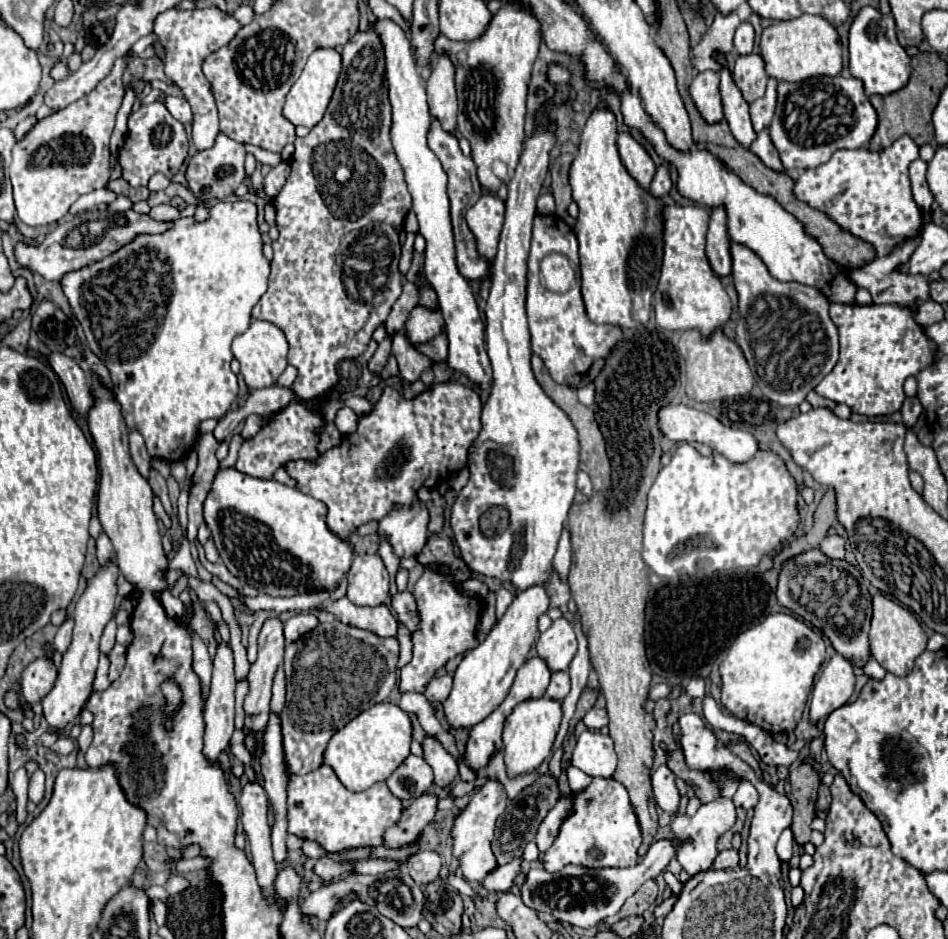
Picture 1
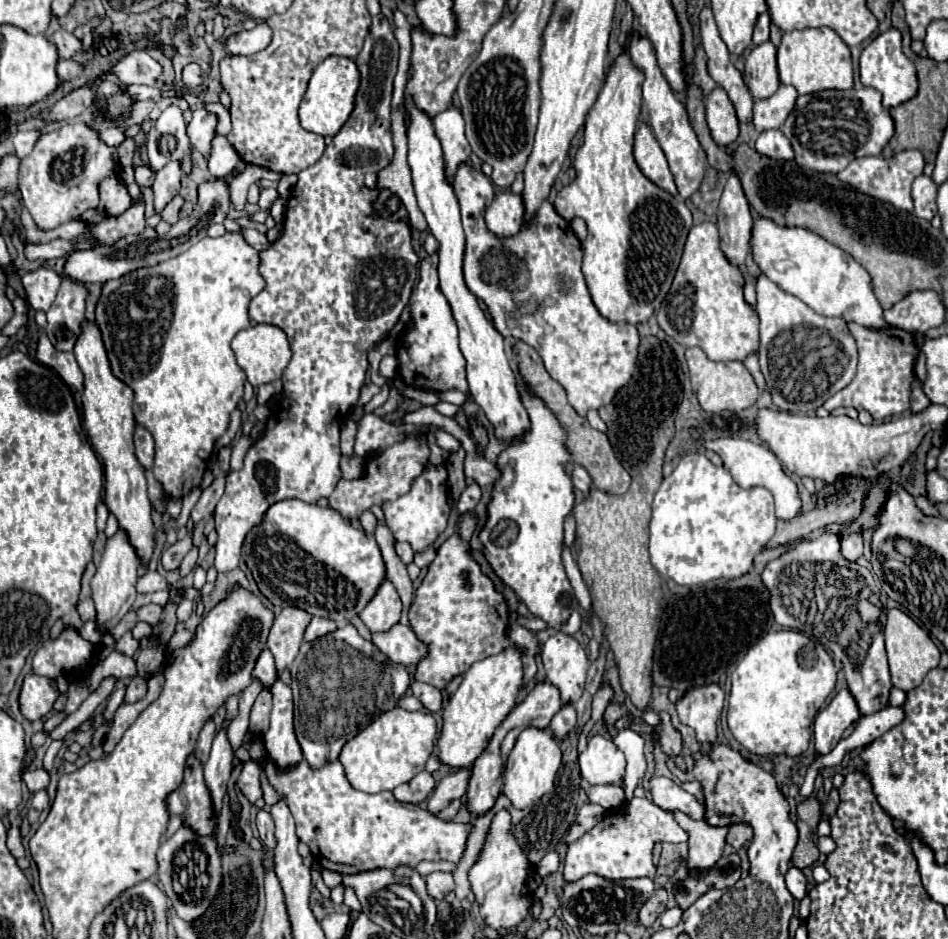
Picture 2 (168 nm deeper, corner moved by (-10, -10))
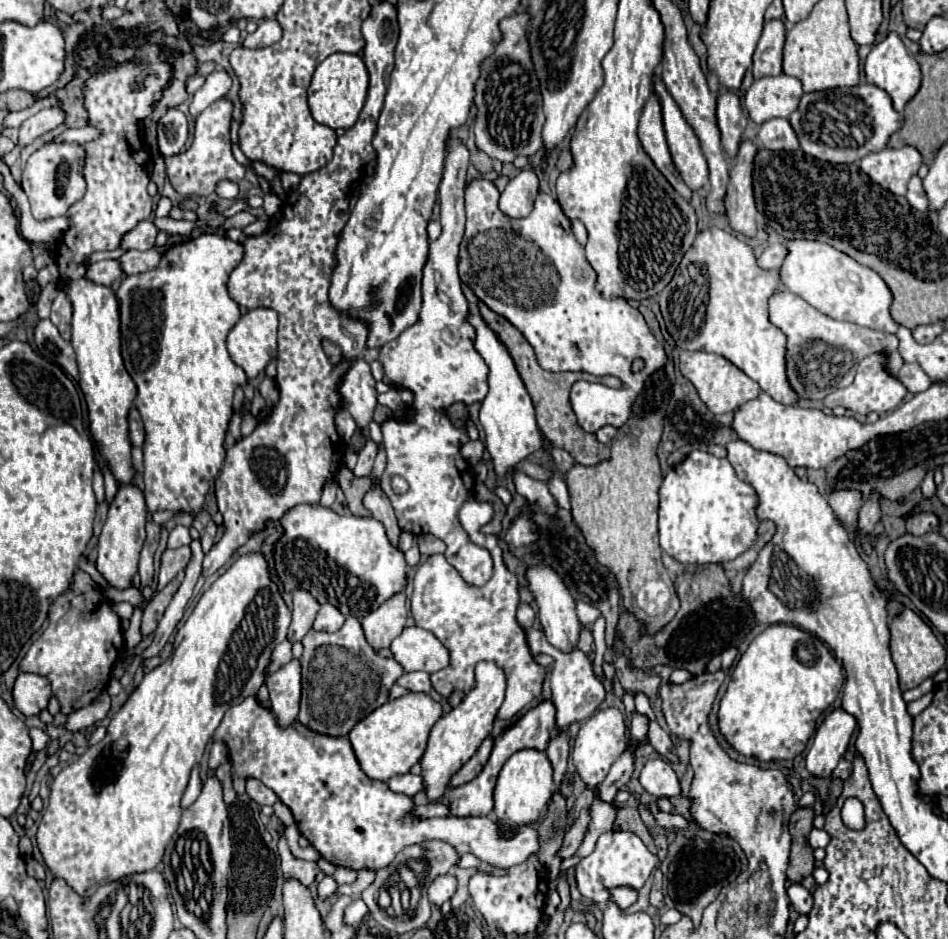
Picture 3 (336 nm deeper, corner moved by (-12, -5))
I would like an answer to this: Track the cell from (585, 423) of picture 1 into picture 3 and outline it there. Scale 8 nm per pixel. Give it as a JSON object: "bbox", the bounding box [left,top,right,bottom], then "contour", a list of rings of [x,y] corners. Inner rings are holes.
{"bbox":[480,302,610,466],"contour":[[[480,302],[480,314],[482,314],[482,318],[486,320],[486,324],[496,332],[496,336],[500,338],[500,342],[508,348],[510,356],[514,358],[514,364],[516,364],[516,368],[518,368],[518,374],[522,376],[524,386],[526,386],[526,390],[528,390],[528,394],[530,394],[530,398],[532,398],[532,402],[534,402],[536,420],[538,420],[538,426],[540,426],[542,434],[546,434],[546,438],[548,438],[554,446],[558,446],[558,448],[570,452],[578,464],[596,466],[596,464],[600,464],[600,462],[604,462],[604,460],[608,460],[608,458],[610,458],[610,446],[598,442],[596,434],[584,432],[582,426],[580,426],[578,420],[576,420],[576,414],[574,414],[574,410],[572,410],[572,406],[570,406],[572,380],[570,380],[568,372],[558,372],[558,374],[554,374],[554,372],[542,370],[542,368],[538,366],[534,348],[526,342],[526,338],[522,336],[522,332],[520,332],[518,328],[510,326],[510,322],[506,322],[506,318],[494,314],[492,310],[486,310],[486,306],[482,306],[482,302]]]}

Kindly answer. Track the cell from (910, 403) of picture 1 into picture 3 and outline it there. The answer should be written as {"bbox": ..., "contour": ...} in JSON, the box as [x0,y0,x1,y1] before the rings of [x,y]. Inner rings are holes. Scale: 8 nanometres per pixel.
{"bbox":[898,364,930,394],"contour":[[[904,364],[898,372],[898,380],[908,388],[910,394],[920,394],[930,388],[930,378],[918,364]]]}

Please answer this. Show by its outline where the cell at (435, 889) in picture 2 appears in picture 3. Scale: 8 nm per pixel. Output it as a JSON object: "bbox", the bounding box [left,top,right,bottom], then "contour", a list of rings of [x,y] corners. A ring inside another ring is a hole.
{"bbox":[428,874,456,906],"contour":[[[444,874],[444,876],[438,876],[430,884],[428,898],[436,906],[442,906],[446,900],[450,900],[454,896],[454,892],[456,892],[456,878],[454,878],[454,874]]]}

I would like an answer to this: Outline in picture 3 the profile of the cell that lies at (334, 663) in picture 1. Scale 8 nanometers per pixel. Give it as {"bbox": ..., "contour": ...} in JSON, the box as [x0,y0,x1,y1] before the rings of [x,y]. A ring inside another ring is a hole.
{"bbox":[298,616,404,738],"contour":[[[348,616],[344,626],[334,634],[310,630],[302,638],[302,646],[302,700],[298,722],[318,734],[334,738],[348,736],[360,722],[360,716],[368,716],[388,702],[390,688],[404,674],[404,668],[396,660],[376,654],[354,616]]]}

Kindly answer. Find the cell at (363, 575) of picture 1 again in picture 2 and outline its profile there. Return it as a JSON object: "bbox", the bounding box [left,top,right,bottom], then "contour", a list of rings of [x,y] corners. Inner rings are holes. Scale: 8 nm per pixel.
{"bbox":[360,581,402,633],"contour":[[[384,581],[378,593],[360,613],[360,619],[372,633],[388,631],[400,621],[400,611],[402,611],[402,601],[398,597],[398,591],[392,587],[390,581]]]}

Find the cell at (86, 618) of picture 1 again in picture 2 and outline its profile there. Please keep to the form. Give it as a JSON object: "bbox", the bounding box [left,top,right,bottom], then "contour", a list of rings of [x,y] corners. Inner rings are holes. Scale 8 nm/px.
{"bbox":[92,529,138,631],"contour":[[[118,529],[112,537],[106,539],[106,549],[102,553],[102,561],[96,567],[96,573],[92,577],[92,599],[96,603],[96,619],[106,631],[112,631],[112,627],[128,613],[136,599],[136,581],[138,581],[138,553],[128,543],[128,535],[124,529]]]}

